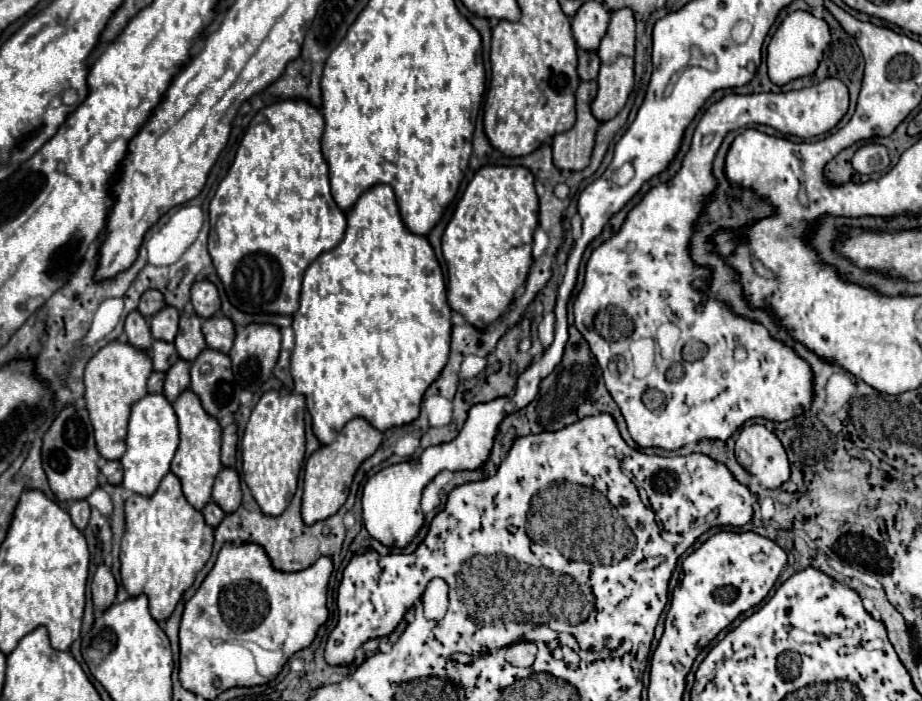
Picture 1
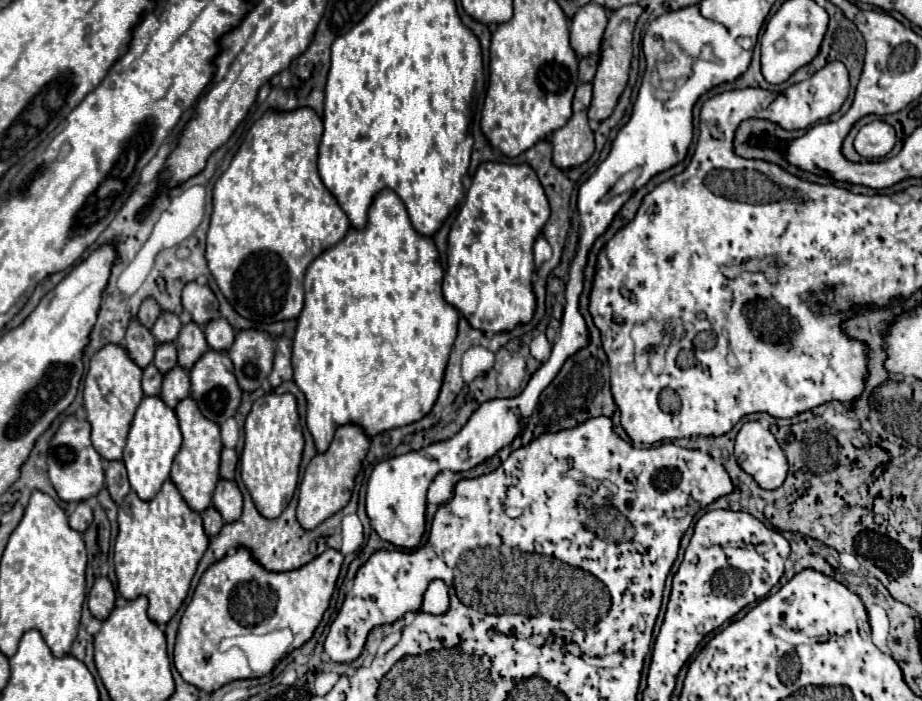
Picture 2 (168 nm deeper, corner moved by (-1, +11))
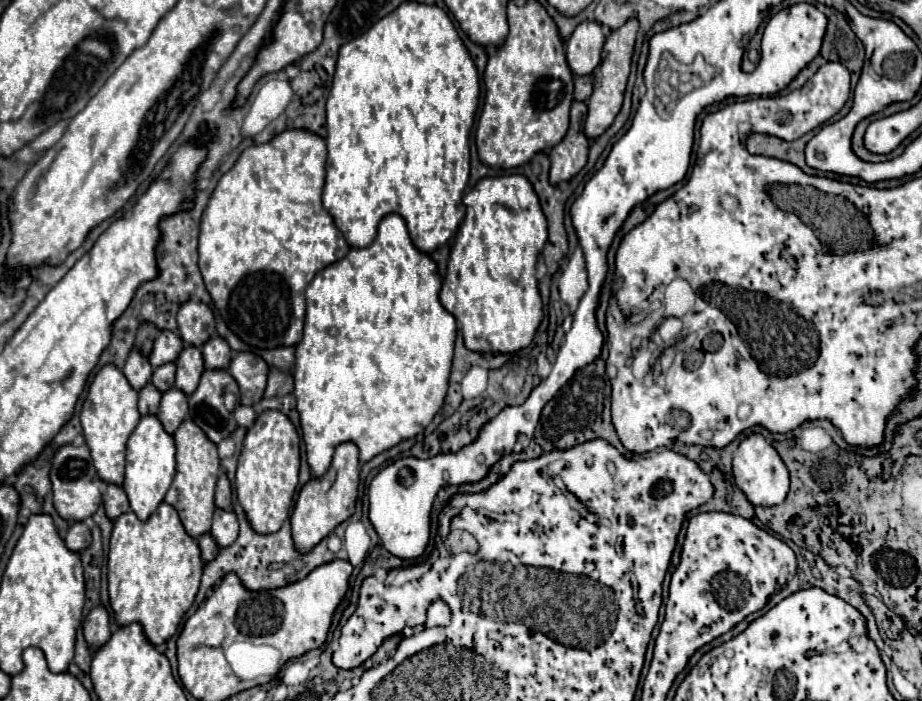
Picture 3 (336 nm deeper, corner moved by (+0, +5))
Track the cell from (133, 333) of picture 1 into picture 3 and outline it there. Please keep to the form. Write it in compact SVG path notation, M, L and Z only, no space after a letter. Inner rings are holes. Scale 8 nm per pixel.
M133 348L131 354L127 356L127 362L123 368L123 374L127 376L129 384L135 390L141 390L151 380L151 372L153 372L153 368L149 362L149 356L143 356L143 354L139 354L137 348Z

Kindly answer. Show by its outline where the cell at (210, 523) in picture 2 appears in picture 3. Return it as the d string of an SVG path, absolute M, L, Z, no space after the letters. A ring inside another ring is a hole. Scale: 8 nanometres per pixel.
M203 534L199 538L199 548L201 548L201 558L205 562L213 560L217 556L217 552L219 552L219 546L217 546L217 542L215 542L215 538L211 534Z

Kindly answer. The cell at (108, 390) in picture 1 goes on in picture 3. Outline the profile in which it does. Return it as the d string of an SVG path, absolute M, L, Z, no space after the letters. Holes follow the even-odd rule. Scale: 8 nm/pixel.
M103 366L93 378L81 410L83 436L89 450L93 452L93 464L101 480L113 484L123 482L125 446L139 418L141 414L137 410L137 390L127 382L125 374L117 366Z

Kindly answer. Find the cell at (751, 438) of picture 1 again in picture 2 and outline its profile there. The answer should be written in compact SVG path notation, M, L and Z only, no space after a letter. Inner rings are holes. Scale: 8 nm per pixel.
M746 422L734 444L734 456L740 468L750 474L764 490L776 490L784 484L788 462L770 430L760 422Z

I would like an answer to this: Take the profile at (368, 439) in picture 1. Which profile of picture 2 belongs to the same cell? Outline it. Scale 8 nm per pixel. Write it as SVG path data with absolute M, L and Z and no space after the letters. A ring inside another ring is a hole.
M346 424L336 430L328 452L316 454L312 458L312 462L308 464L308 468L302 476L300 488L298 488L300 498L298 498L296 516L298 516L298 522L304 530L314 530L326 518L330 518L332 514L336 514L338 510L342 510L350 502L354 478L362 466L362 460L366 458L368 446L370 446L370 438L364 434L364 430L356 424Z

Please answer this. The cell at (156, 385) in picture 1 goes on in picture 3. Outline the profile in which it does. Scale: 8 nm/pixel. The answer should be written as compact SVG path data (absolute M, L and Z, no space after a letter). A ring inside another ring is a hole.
M149 382L139 390L139 412L145 414L157 414L161 402L161 392Z

